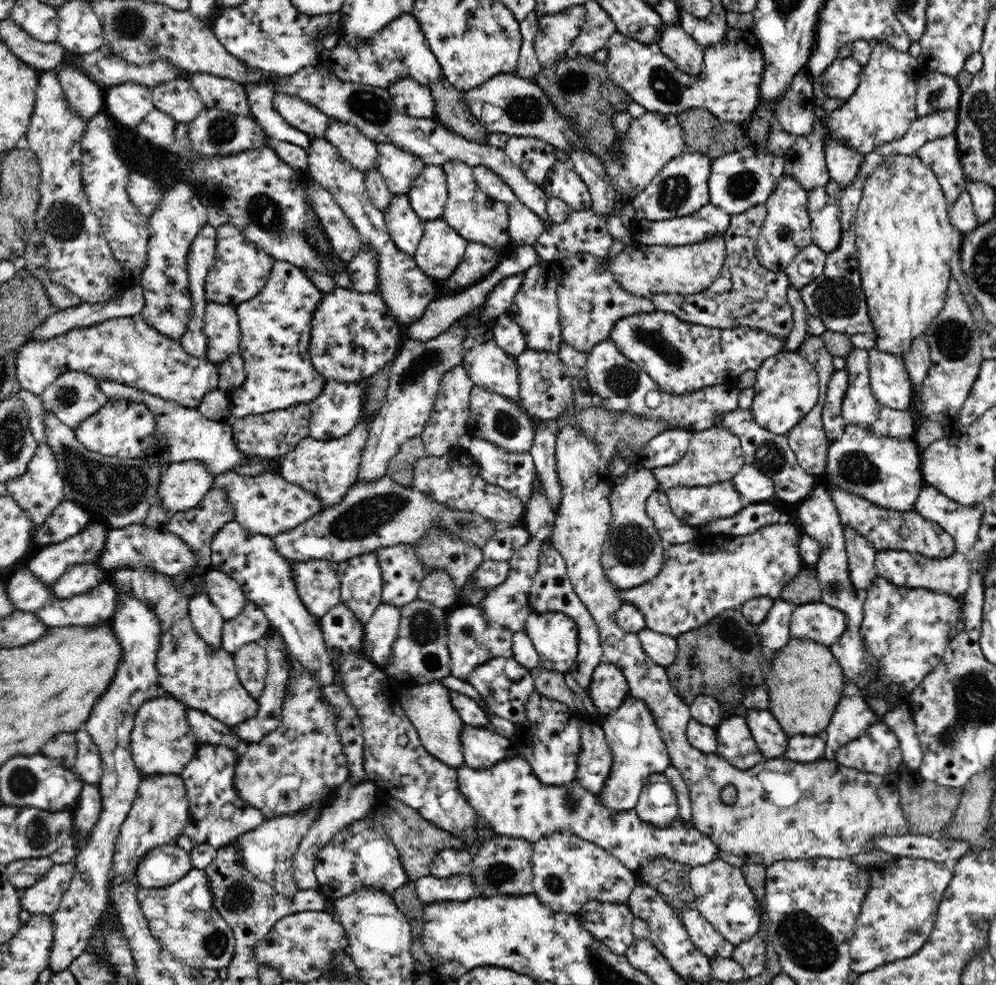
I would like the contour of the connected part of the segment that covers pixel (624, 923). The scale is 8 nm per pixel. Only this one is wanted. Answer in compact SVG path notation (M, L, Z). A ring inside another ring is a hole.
M590 900L580 908L576 914L580 924L592 933L592 936L603 942L612 952L618 955L624 955L635 939L632 932L633 918L632 911L628 905L616 904L615 902L598 902L597 900Z

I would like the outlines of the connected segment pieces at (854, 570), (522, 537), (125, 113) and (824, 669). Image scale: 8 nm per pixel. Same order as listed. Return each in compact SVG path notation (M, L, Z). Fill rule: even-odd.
M844 527L845 547L852 586L863 595L872 581L879 576L876 568L876 554L879 550L852 527Z
M524 525L505 526L498 529L491 539L483 546L483 555L486 559L508 561L531 539L530 533Z
M134 82L105 88L104 102L108 112L126 126L138 126L155 109L150 88Z
M791 637L791 639L788 641L788 644L785 644L774 654L774 657L771 661L770 674L765 682L766 688L768 689L768 695L770 695L770 707L767 711L770 712L778 720L778 722L780 722L782 730L784 730L789 735L789 737L798 736L800 734L803 736L816 736L824 733L827 730L831 719L833 718L834 712L836 712L836 708L838 708L838 704L840 704L840 699L843 697L843 690L845 687L844 673L842 673L842 669L840 669L840 663L836 661L834 653L830 651L829 645L824 645L810 639L798 639L794 637Z

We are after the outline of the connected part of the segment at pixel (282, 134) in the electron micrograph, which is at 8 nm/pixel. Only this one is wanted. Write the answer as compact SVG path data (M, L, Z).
M275 82L242 85L246 91L246 101L250 105L251 117L260 125L264 134L270 135L270 138L276 142L291 142L305 149L310 148L312 136L294 128L276 112L273 104L273 98L278 93L275 89Z

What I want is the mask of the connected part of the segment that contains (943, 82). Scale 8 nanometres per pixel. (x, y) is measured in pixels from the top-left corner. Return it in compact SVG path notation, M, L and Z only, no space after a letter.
M930 71L923 74L917 86L916 115L932 114L935 110L951 109L960 100L956 77Z

